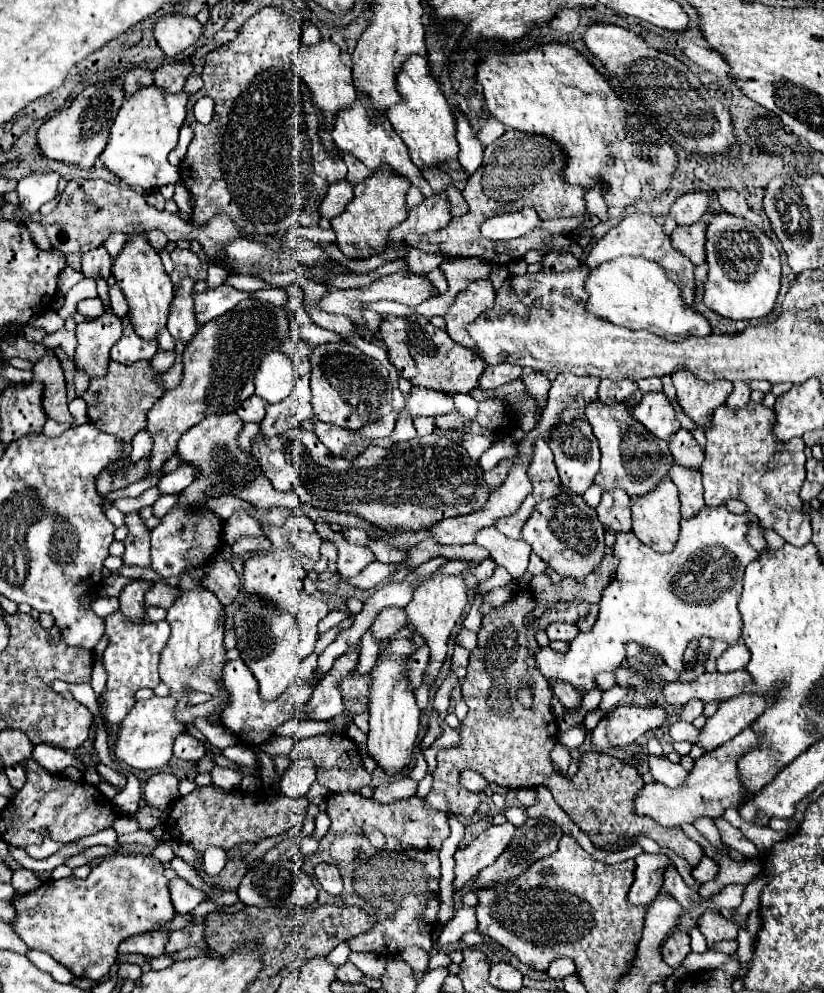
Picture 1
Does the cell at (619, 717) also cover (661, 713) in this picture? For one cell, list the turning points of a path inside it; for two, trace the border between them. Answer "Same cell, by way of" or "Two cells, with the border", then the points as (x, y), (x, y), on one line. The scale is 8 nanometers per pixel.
Same cell, by way of (625, 725)

